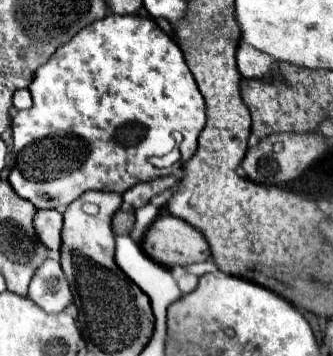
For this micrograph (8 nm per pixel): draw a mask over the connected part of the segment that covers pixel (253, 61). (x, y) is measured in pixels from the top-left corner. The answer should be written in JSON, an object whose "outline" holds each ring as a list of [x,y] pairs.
{"outline":[[[240,41],[236,59],[238,59],[238,71],[244,79],[266,79],[270,75],[276,75],[278,69],[278,61],[272,55],[254,49],[246,41]]]}

